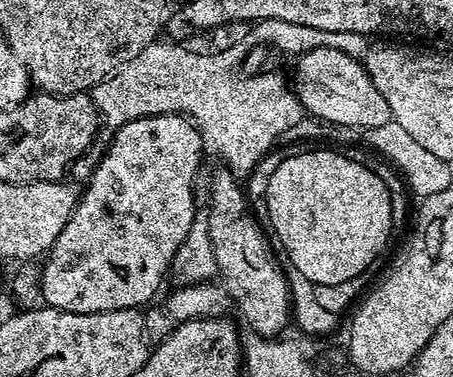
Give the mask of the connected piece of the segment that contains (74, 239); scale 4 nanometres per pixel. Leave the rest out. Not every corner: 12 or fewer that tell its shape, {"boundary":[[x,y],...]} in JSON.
{"boundary":[[139,115],[43,262],[68,313],[145,308],[194,227],[185,115]]}

